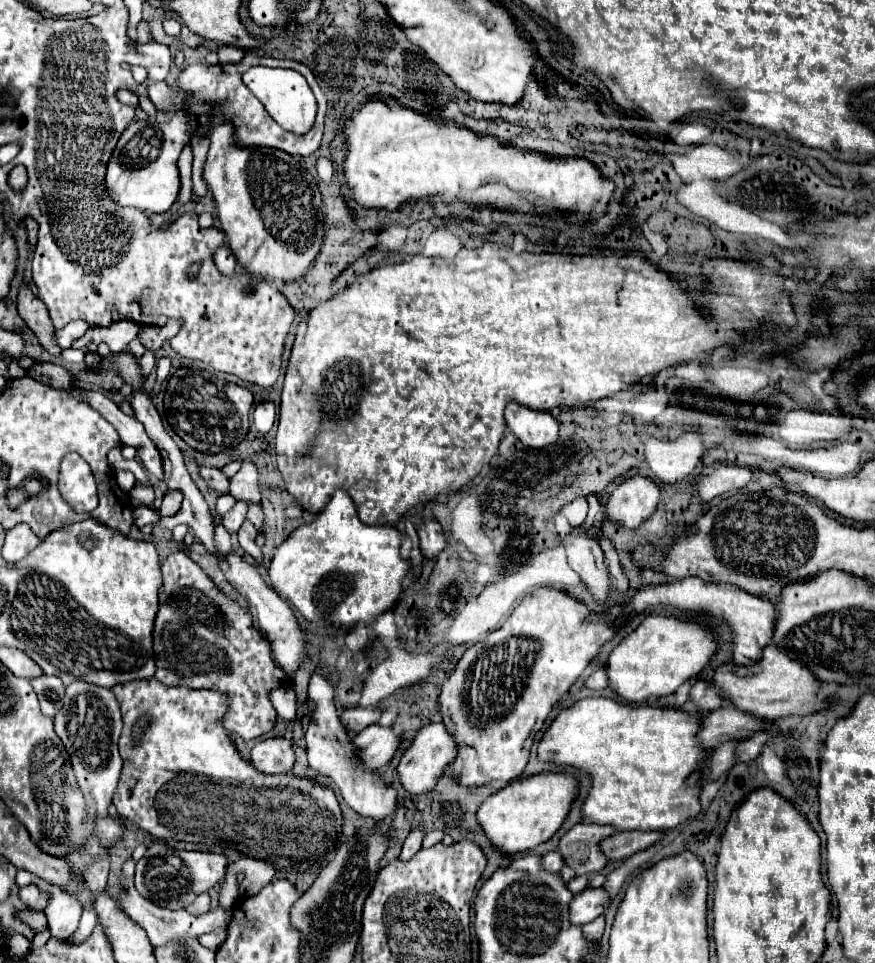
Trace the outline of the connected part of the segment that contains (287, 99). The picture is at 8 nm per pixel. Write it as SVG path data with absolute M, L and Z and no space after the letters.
M254 66L242 76L244 84L256 98L266 106L270 116L288 132L298 132L304 134L312 128L314 118L316 118L316 98L306 82L306 78L288 68L268 68L268 66Z

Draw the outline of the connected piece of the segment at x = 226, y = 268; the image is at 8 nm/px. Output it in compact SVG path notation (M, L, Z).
M224 246L224 248L220 248L220 250L216 252L216 264L220 266L222 274L226 274L226 276L232 276L238 268L236 256L234 256L234 254L232 254L232 250L230 250L230 248L226 248L226 246Z

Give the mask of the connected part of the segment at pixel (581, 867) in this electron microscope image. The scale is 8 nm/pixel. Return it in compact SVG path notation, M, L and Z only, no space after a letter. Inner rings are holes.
M584 822L576 824L560 838L558 852L564 858L564 864L570 866L576 874L590 876L594 872L600 872L608 864L598 844L614 832L616 830L608 830L608 826L592 826Z

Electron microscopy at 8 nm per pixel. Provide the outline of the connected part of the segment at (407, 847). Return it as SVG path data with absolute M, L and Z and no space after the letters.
M412 830L412 834L408 834L408 838L406 838L404 844L402 844L400 860L410 860L410 858L422 848L422 838L424 838L424 832Z

